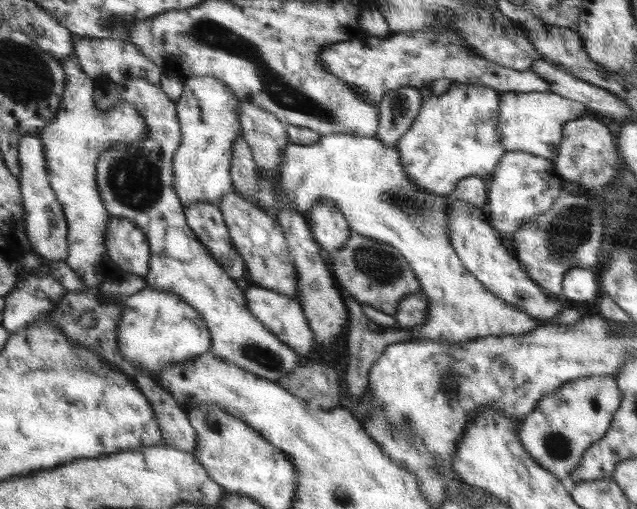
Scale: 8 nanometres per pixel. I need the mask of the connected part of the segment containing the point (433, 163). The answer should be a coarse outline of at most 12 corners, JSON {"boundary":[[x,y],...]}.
{"boundary":[[450,83],[397,142],[407,176],[449,196],[506,149],[501,94]]}

